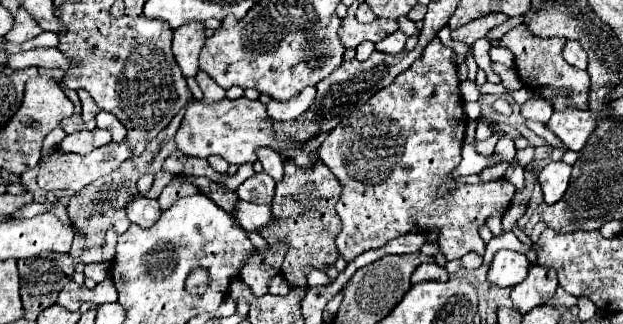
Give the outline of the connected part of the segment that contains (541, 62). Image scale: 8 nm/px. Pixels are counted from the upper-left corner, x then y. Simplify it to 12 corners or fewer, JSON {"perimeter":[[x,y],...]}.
{"perimeter":[[508,31],[524,87],[566,89],[554,109],[588,111],[590,75],[562,57],[566,39]]}

